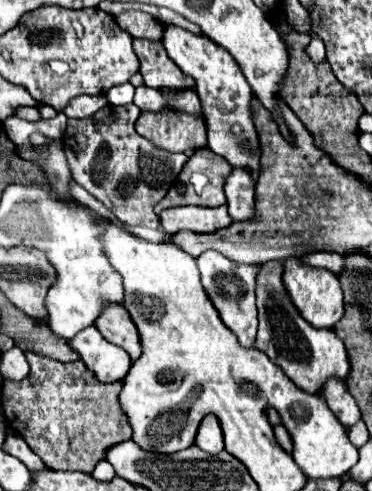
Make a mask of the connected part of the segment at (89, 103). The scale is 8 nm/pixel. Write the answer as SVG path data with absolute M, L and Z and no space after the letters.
M78 96L76 100L68 102L68 106L62 112L68 118L88 118L106 106L108 106L106 96Z

